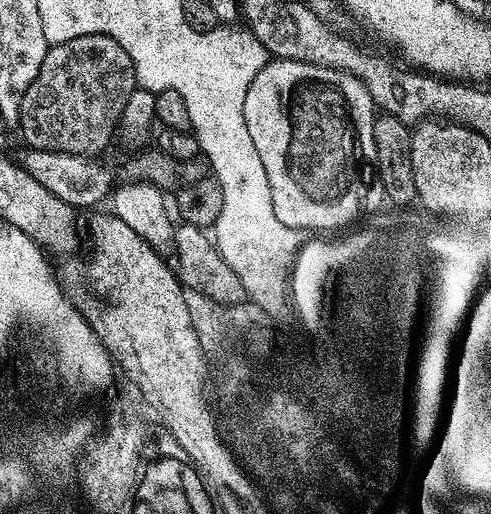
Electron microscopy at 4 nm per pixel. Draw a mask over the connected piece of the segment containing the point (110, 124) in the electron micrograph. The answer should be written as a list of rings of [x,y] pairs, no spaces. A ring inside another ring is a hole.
[[[85,35],[72,37],[72,41],[53,44],[44,57],[44,65],[40,65],[40,73],[36,73],[36,81],[28,85],[22,98],[17,126],[22,127],[22,139],[27,148],[35,147],[45,151],[59,151],[87,157],[101,156],[101,151],[116,135],[116,128],[121,124],[124,105],[128,105],[128,97],[138,87],[138,78],[132,65],[132,57],[111,35]]]

